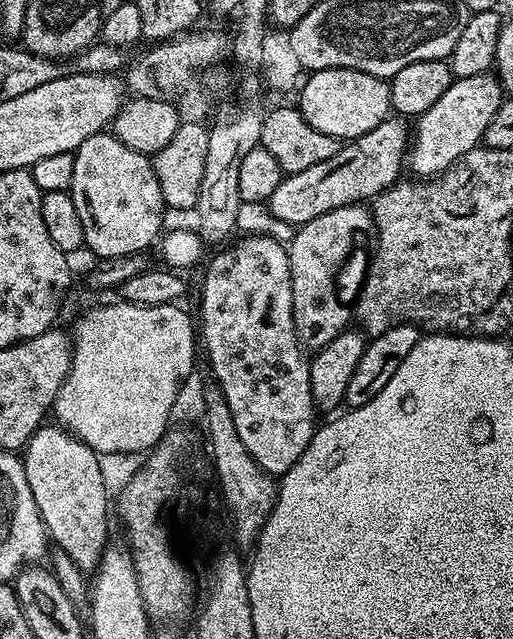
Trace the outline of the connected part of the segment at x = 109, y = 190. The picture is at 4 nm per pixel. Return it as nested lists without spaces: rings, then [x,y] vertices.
[[[108,131],[87,138],[87,142],[83,142],[83,146],[73,153],[73,157],[75,175],[71,178],[68,193],[75,202],[79,222],[83,222],[84,247],[90,248],[97,258],[126,256],[152,249],[152,244],[154,247],[155,241],[162,235],[161,223],[167,215],[163,190],[159,190],[159,178],[155,178],[152,159],[146,153],[131,150],[131,146],[123,146],[123,142],[119,142]]]

